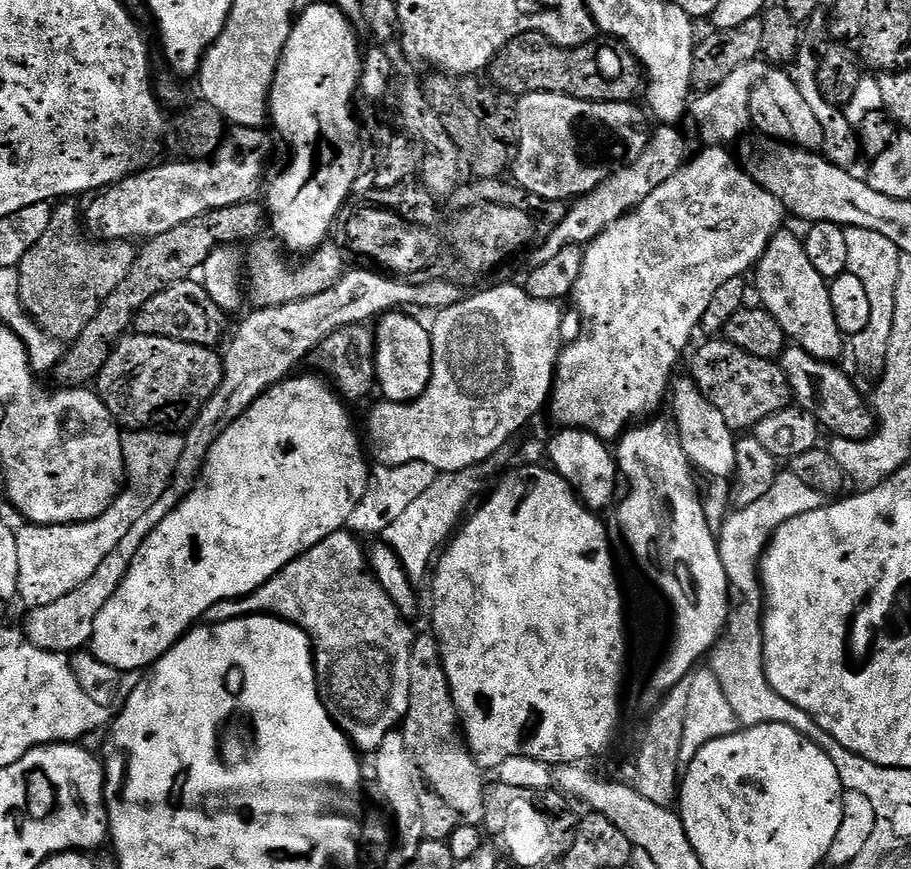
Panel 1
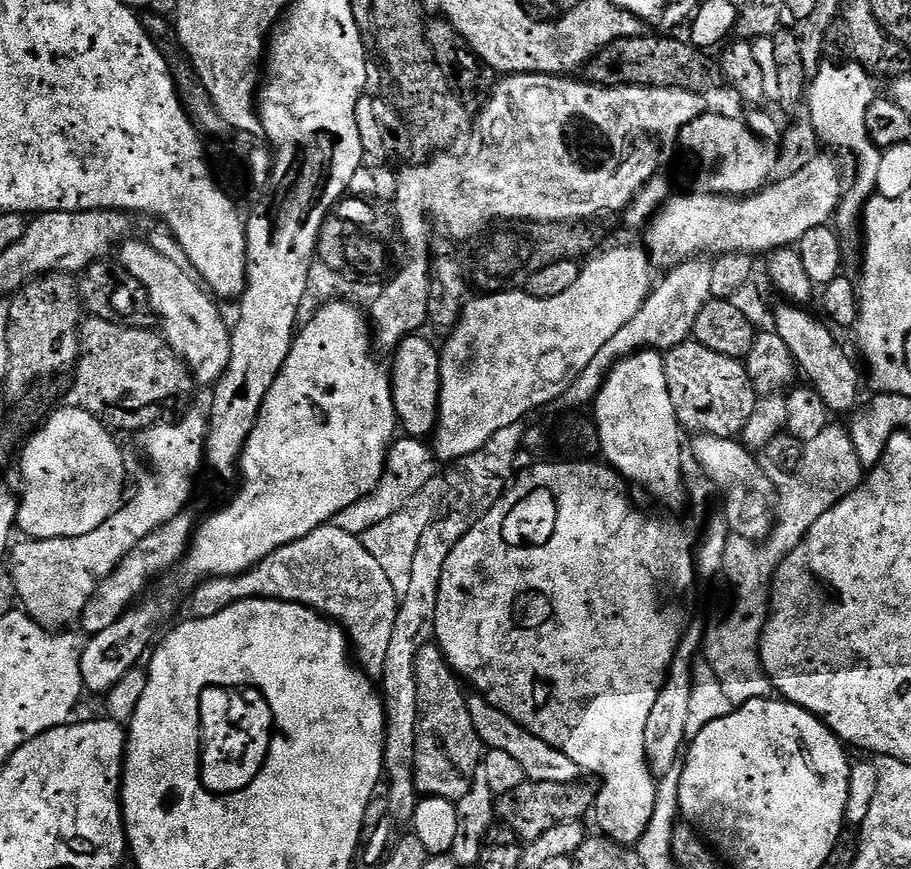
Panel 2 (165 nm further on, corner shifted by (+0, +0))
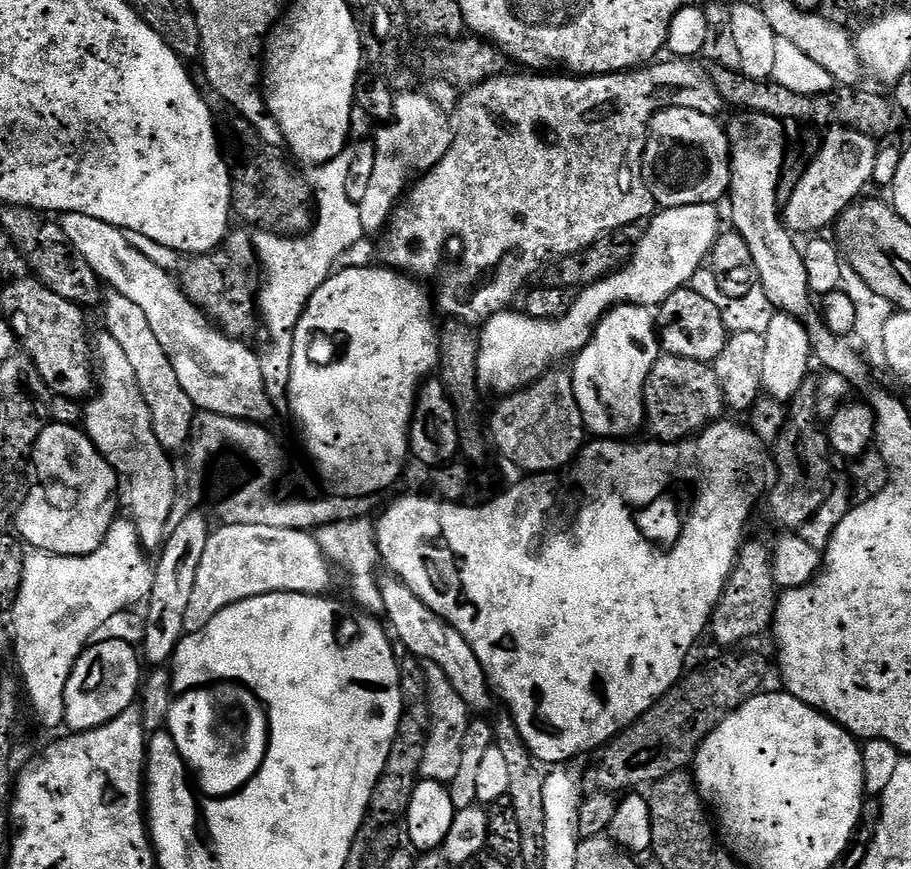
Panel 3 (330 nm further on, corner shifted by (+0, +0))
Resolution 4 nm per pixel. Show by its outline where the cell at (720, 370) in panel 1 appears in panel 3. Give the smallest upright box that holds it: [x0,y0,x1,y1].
[644,355,726,442]

